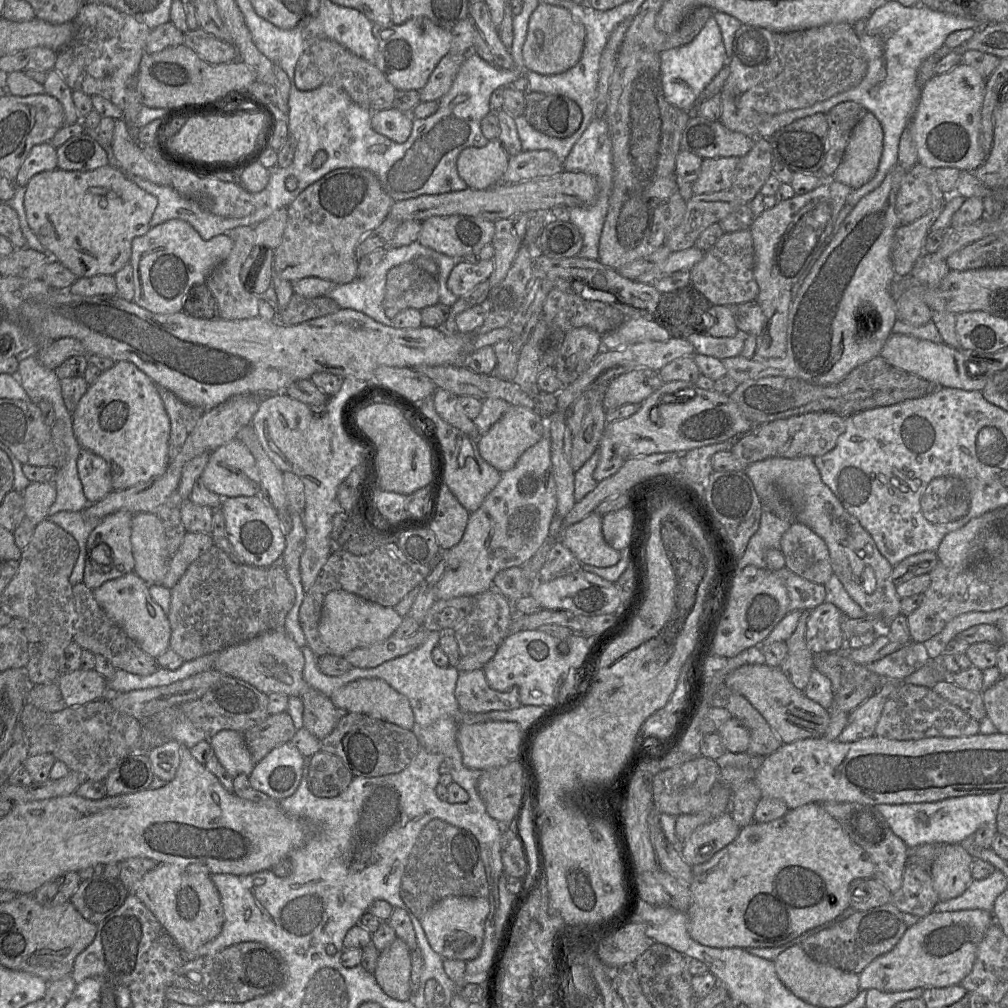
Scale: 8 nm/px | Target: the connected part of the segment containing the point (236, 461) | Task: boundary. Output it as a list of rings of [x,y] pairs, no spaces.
[[[237,439],[222,444],[210,453],[200,480],[208,490],[222,498],[255,496],[260,492],[255,459]]]

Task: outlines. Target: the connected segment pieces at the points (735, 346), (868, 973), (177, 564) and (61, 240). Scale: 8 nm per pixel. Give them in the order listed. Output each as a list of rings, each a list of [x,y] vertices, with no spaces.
[[[738,331],[734,337],[712,337],[708,334],[693,334],[686,339],[693,344],[695,352],[720,360],[739,356],[748,334]]]
[[[981,909],[932,911],[908,927],[890,951],[876,957],[862,970],[860,989],[898,992],[960,984],[970,973],[978,946],[993,923],[992,912]]]
[[[186,531],[178,550],[170,556],[168,570],[161,584],[171,589],[188,566],[213,545],[210,534]]]
[[[111,164],[89,171],[65,171],[56,168],[33,176],[24,195],[26,220],[51,260],[60,262],[78,278],[114,275],[131,257],[132,240],[148,232],[157,207],[157,198],[140,188],[119,167]]]

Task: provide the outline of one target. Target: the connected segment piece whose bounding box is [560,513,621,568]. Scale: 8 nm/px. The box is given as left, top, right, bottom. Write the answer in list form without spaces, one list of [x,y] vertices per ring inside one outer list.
[[[592,513],[562,531],[560,542],[582,563],[598,568],[616,565],[620,551],[612,548],[602,533],[602,516]]]

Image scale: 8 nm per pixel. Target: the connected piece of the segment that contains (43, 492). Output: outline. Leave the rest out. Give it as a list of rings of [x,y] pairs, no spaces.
[[[32,482],[22,492],[25,518],[39,524],[48,517],[48,509],[56,498],[56,486],[51,482]]]

